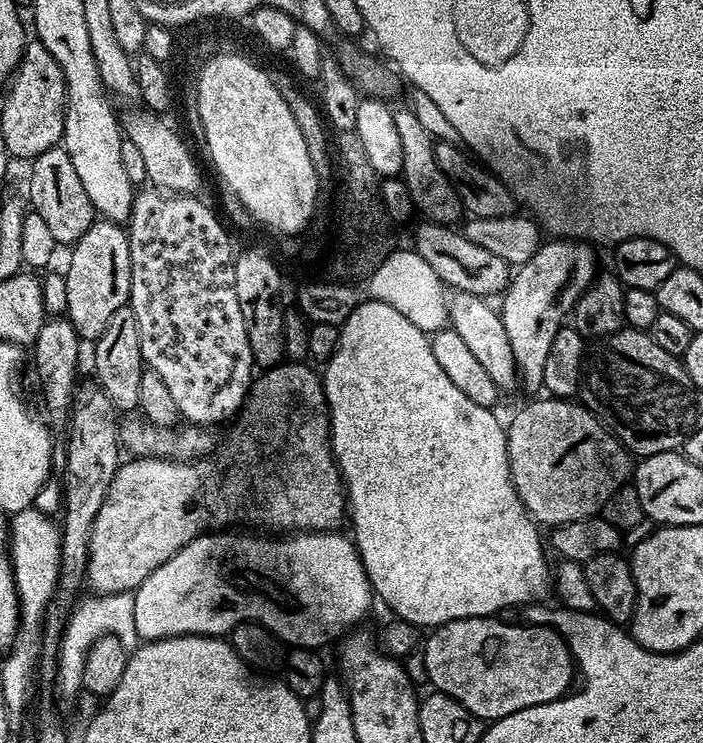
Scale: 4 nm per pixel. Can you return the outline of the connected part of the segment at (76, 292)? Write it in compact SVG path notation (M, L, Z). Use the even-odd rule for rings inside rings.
M97 219L82 234L82 238L71 249L72 257L68 260L68 268L64 272L66 278L66 317L73 324L81 341L94 342L106 330L106 322L114 318L114 310L125 307L132 295L132 245L127 231L117 221Z

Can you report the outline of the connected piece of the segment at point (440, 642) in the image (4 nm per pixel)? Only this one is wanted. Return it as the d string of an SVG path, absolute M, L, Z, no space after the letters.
M475 616L441 624L429 635L432 637L429 640L427 637L422 644L428 684L435 691L445 692L450 698L454 698L482 722L495 722L527 708L559 700L573 687L572 651L555 628L543 627L523 628L520 624L503 624L500 618L491 616Z

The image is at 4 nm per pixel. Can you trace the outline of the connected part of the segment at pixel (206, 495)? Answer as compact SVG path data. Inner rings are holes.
M281 362L265 371L264 376L257 375L254 383L248 390L248 398L244 402L244 407L240 409L238 415L235 417L232 429L228 432L228 437L225 440L219 441L218 447L209 452L207 456L202 456L198 460L160 460L157 456L141 456L139 458L128 458L119 465L116 473L113 476L113 481L110 482L109 489L106 490L105 500L102 502L101 509L98 510L97 517L94 518L92 533L89 536L88 546L88 569L86 571L86 584L93 593L107 594L110 592L132 592L138 585L147 578L150 574L154 574L154 570L158 570L158 566L162 566L162 562L166 562L166 558L174 558L174 554L178 554L178 550L182 550L182 546L186 546L186 542L190 542L194 538L206 532L215 532L217 530L228 530L233 526L240 526L236 524L261 524L261 529L275 530L280 534L292 534L298 532L331 532L341 527L340 523L345 523L346 520L346 489L344 487L344 478L340 475L340 467L336 465L336 458L332 454L332 422L328 419L328 403L326 402L326 394L324 393L324 381L319 375L316 376L307 368L307 363L304 362Z

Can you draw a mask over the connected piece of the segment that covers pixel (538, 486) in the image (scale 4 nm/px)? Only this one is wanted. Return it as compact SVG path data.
M547 398L528 404L507 425L514 490L537 525L555 526L595 516L629 479L629 453L583 403Z

